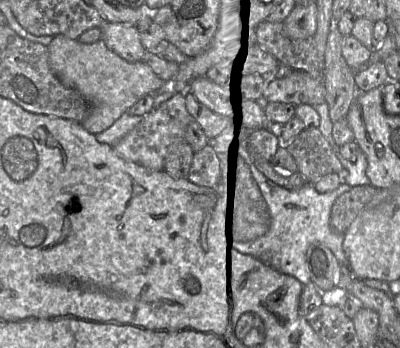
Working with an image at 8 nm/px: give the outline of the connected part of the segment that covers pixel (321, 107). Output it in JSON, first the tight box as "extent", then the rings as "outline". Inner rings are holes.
{"extent":[212,102,370,285],"outline":[[[323,102],[313,107],[320,115],[321,122],[319,129],[321,133],[332,146],[336,156],[342,162],[342,165],[348,170],[345,183],[342,183],[334,191],[326,193],[320,193],[312,183],[308,183],[298,190],[288,190],[275,184],[258,169],[251,148],[247,143],[244,143],[216,150],[216,155],[219,160],[219,170],[215,178],[214,188],[212,188],[216,197],[215,212],[227,235],[254,257],[271,265],[282,273],[294,276],[303,285],[311,282],[308,269],[307,249],[313,243],[321,243],[329,248],[340,265],[348,264],[343,250],[345,235],[334,233],[330,227],[331,209],[335,200],[342,193],[349,190],[350,187],[370,185],[370,180],[366,173],[368,166],[366,155],[360,149],[360,153],[355,162],[344,158],[340,154],[339,146],[336,144],[333,137],[333,120],[331,119],[328,104]]]}

